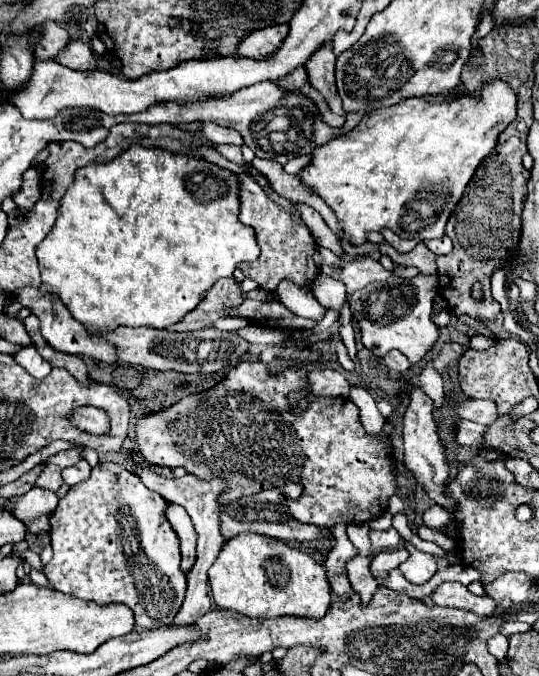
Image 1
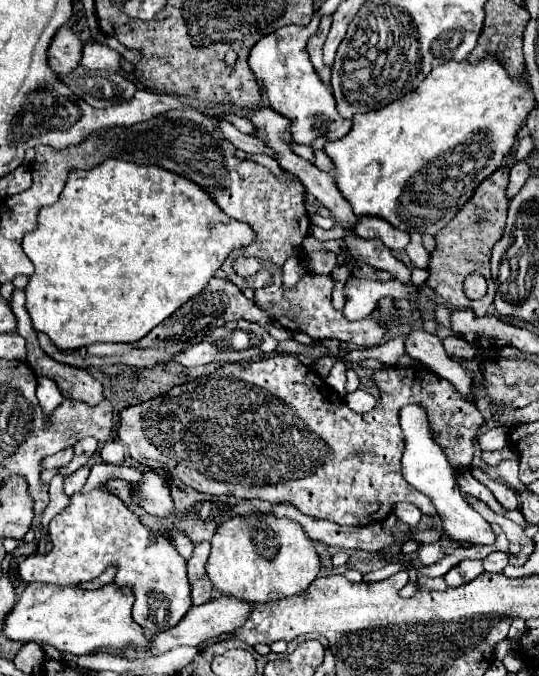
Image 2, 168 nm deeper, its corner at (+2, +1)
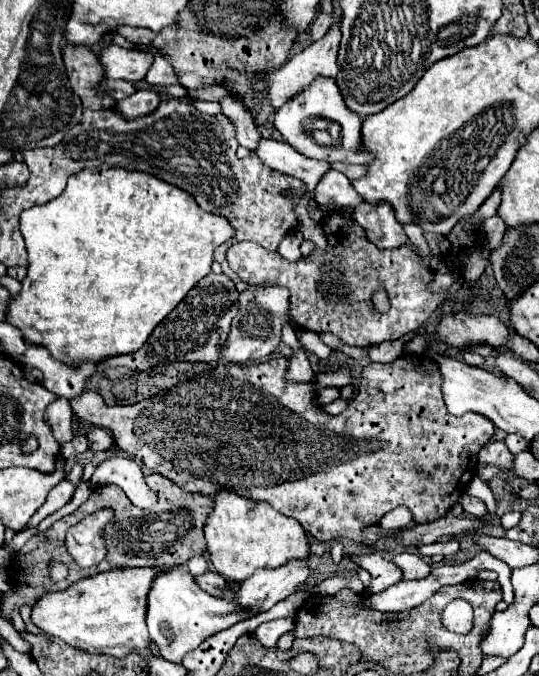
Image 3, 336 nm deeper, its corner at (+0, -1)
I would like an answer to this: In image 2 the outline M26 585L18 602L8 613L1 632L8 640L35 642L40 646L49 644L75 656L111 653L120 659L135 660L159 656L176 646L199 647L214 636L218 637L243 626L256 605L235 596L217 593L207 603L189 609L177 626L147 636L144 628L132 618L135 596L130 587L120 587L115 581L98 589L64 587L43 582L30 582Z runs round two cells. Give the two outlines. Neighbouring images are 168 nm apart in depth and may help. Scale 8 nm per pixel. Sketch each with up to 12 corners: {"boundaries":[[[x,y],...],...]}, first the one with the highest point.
{"boundaries":[[[26,585],[4,621],[8,640],[75,656],[150,649],[135,596]],[[217,593],[193,606],[177,626],[149,636],[152,658],[243,626],[256,603]]]}

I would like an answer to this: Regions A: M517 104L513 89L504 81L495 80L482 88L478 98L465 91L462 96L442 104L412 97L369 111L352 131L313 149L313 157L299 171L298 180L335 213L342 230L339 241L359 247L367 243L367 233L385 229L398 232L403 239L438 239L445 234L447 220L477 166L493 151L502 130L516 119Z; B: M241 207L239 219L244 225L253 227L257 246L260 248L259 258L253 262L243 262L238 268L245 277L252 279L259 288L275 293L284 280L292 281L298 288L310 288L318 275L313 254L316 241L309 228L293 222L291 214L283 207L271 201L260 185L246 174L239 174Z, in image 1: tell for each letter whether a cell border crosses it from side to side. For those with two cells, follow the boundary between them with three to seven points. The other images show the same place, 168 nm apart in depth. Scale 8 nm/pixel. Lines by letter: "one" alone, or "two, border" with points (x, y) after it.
A: one
B: one

